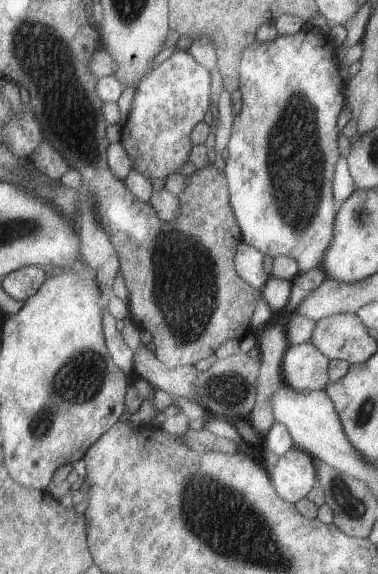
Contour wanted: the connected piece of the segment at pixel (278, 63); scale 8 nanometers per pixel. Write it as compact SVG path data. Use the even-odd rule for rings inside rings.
M308 23L304 28L295 34L280 35L271 42L260 43L256 40L244 48L241 53L239 71L239 90L242 92L242 111L236 115L233 121L233 130L228 142L230 156L226 160L225 174L229 185L229 202L231 203L234 217L238 227L241 229L242 241L265 256L276 259L278 256L287 255L294 258L298 264L301 274L320 268L326 250L330 247L333 238L333 229L337 208L333 198L333 177L335 165L341 156L338 140L339 131L337 128L338 117L345 106L346 82L340 77L339 60L336 56L336 45L328 33L318 30Z

